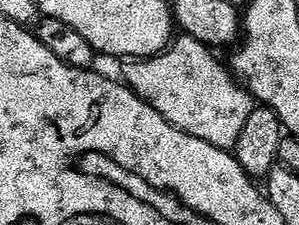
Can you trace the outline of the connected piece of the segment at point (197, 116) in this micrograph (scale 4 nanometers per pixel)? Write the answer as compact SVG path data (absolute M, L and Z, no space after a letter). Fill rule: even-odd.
M181 34L173 38L167 49L161 55L154 55L151 59L130 59L123 64L123 82L142 101L146 101L170 125L180 131L190 133L190 137L198 137L210 145L223 151L232 151L236 146L238 137L242 137L242 129L250 117L254 100L247 87L232 74L227 66L224 67L215 59L213 48L205 43L199 43L194 37Z

